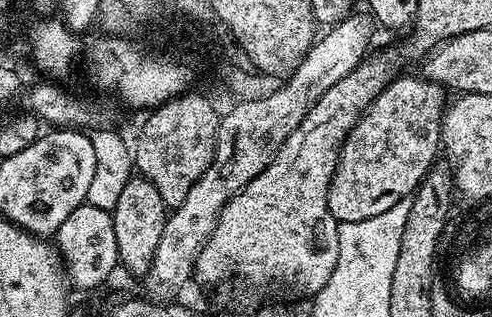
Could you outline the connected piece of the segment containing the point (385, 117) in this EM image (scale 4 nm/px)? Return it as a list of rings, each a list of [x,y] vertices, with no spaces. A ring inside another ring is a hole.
[[[421,75],[395,76],[394,80],[380,91],[380,95],[376,95],[376,99],[342,141],[340,159],[336,163],[328,191],[328,207],[338,222],[356,223],[357,220],[381,215],[390,207],[402,204],[414,193],[425,179],[430,163],[435,159],[439,114],[445,110],[447,104],[447,90],[437,81]]]

